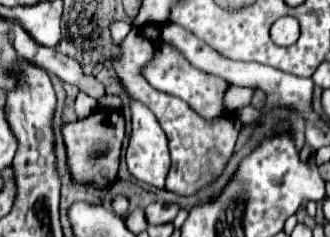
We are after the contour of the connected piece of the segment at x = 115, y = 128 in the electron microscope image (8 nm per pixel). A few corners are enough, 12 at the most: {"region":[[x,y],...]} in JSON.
{"region":[[97,109],[65,123],[71,175],[97,187],[119,167],[125,119]]}

